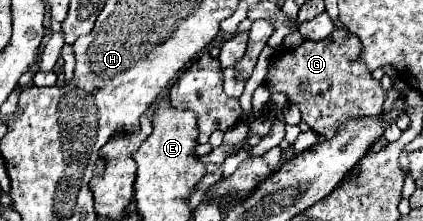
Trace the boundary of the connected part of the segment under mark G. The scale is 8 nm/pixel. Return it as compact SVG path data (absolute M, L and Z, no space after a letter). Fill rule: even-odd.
M336 29L322 41L306 41L296 49L276 51L270 59L264 85L270 93L284 93L286 99L292 95L290 103L300 109L302 121L306 121L314 133L330 139L346 119L360 115L374 117L384 111L386 91L380 81L372 79L366 71L358 55L360 49L362 43L358 43L356 35L346 29Z

